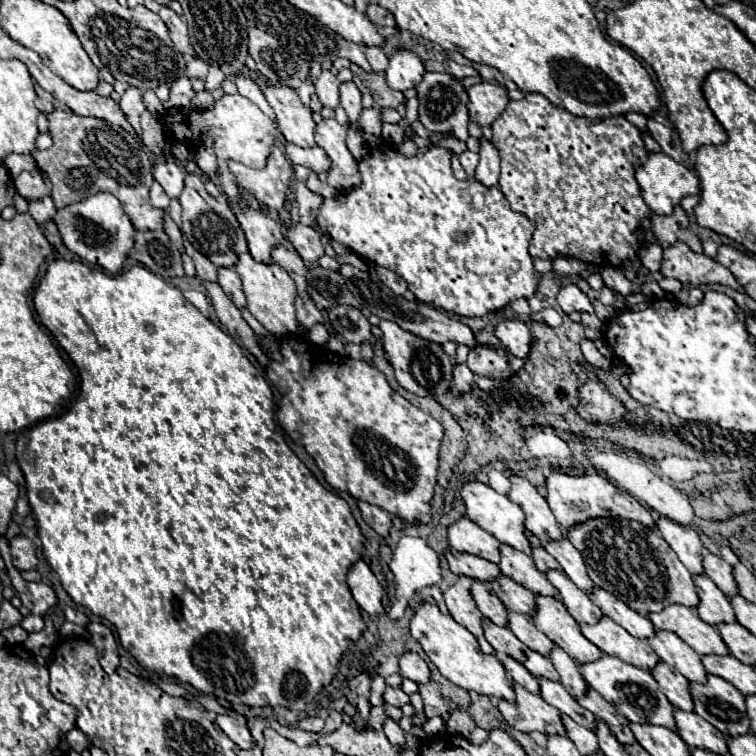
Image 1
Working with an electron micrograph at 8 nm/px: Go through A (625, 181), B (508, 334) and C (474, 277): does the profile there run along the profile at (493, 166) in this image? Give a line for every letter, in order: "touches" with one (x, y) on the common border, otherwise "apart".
A: touches (500, 160)
B: apart
C: touches (483, 183)

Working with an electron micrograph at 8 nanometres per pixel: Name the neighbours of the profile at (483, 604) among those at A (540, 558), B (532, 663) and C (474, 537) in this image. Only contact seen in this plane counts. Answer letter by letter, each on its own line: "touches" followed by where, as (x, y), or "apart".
A: apart
B: apart
C: apart

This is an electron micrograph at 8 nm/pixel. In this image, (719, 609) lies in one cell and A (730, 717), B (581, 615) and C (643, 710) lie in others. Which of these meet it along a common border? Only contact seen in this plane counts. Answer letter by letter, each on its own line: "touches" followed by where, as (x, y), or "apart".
A: apart
B: apart
C: apart

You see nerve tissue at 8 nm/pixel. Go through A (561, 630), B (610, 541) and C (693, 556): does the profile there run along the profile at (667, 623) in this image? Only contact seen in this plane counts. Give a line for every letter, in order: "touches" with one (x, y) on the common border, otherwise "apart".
A: apart
B: touches (670, 604)
C: apart

